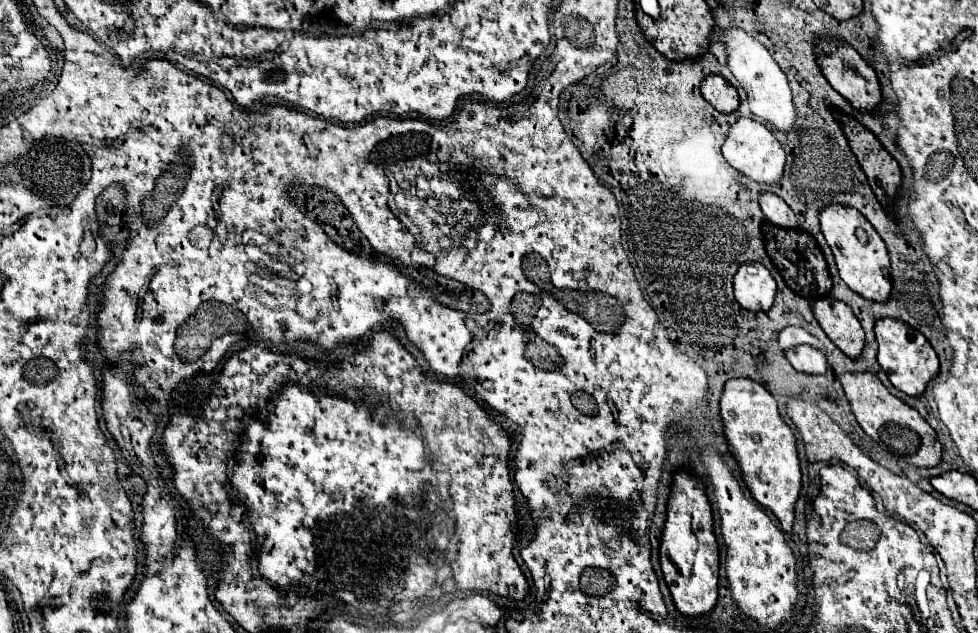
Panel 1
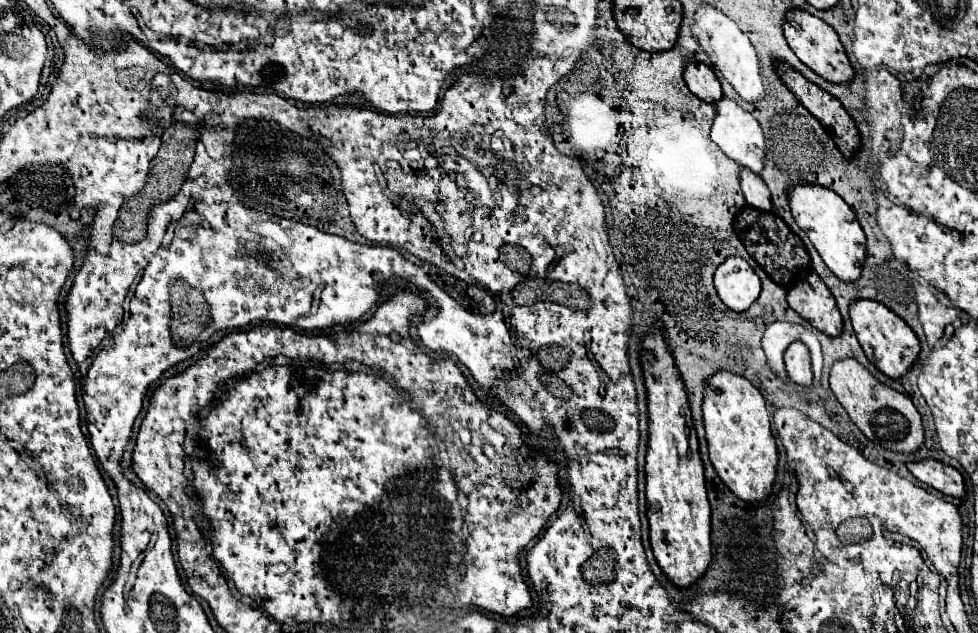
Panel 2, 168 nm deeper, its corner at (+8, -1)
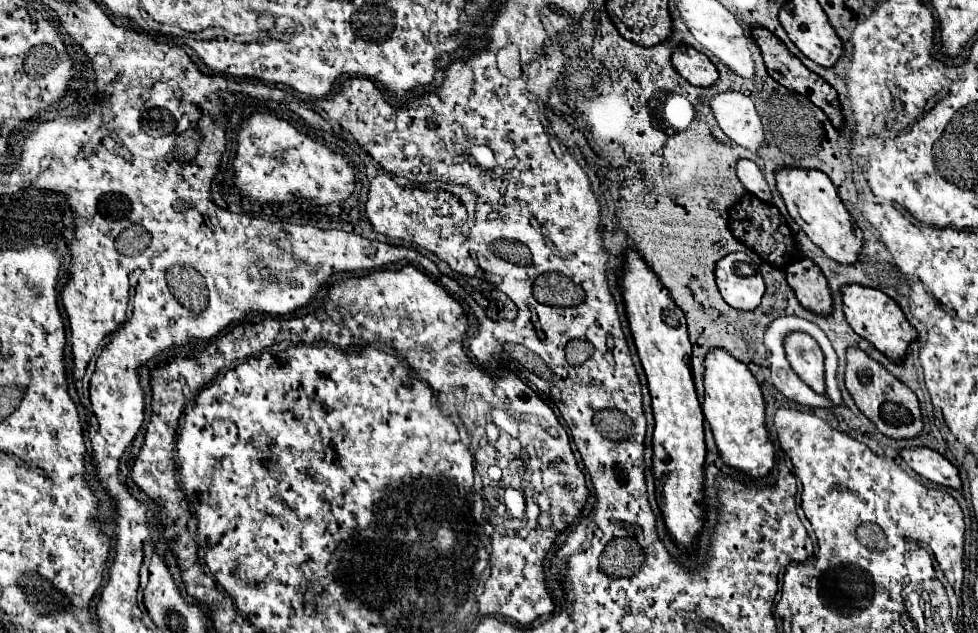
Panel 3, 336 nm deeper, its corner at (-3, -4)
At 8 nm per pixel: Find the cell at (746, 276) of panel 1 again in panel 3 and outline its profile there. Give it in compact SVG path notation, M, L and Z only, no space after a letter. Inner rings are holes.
M736 252L716 264L716 284L722 298L736 310L756 310L766 292L766 284L752 258Z

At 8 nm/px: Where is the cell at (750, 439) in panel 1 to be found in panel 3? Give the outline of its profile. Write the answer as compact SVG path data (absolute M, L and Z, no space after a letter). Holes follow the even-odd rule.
M712 350L704 360L704 418L708 420L720 458L748 478L764 478L774 468L774 442L766 428L766 402L752 372L726 350Z

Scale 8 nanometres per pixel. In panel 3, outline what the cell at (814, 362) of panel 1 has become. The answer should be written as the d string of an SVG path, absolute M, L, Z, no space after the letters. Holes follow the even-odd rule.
M804 332L786 336L786 358L794 372L814 390L824 394L824 354L816 340Z

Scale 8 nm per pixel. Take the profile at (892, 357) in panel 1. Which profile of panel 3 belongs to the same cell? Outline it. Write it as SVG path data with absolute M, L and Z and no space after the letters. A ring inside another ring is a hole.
M848 286L846 290L842 290L842 294L844 294L844 314L852 330L864 340L868 340L876 350L880 350L890 362L900 364L906 358L910 344L918 340L916 328L906 320L900 306L876 288Z

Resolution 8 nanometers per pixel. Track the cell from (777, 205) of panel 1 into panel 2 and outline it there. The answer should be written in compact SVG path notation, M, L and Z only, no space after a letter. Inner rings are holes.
M741 169L739 171L739 183L741 183L741 191L745 195L745 201L751 207L761 209L761 211L771 211L773 209L769 189L765 187L765 181L761 179L761 175L753 175L753 171Z

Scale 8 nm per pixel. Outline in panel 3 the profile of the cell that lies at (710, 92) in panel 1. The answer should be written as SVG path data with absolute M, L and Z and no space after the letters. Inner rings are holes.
M680 46L672 54L672 64L676 66L678 74L684 76L690 84L708 88L718 82L718 70L716 66L704 56L702 52L690 48L690 46Z

